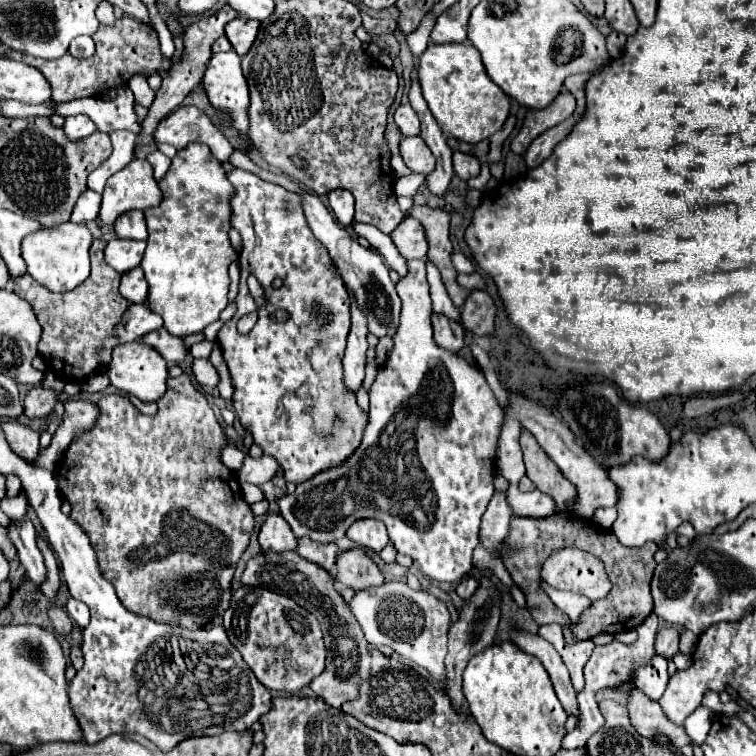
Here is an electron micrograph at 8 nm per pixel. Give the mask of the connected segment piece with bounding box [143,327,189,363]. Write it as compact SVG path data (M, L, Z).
M157 329L155 333L149 333L147 337L143 337L145 343L151 343L169 363L183 363L189 347L185 347L181 337L175 337L171 333L167 333L167 329Z

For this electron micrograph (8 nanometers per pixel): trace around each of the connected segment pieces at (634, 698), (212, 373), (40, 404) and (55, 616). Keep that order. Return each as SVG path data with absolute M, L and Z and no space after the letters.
M635 689L627 695L627 709L631 725L645 737L653 737L653 733L667 735L679 749L685 745L691 745L691 737L685 733L683 725L675 725L661 705L653 699L649 699L643 691Z
M195 359L193 361L193 373L197 377L197 381L201 385L207 385L207 387L217 387L219 383L219 373L217 369L211 365L209 359Z
M33 387L29 393L27 393L27 397L25 397L25 401L23 401L23 413L27 415L27 417L47 417L51 411L53 411L53 407L57 405L57 401L59 401L59 391L55 391L55 389L45 389L45 387Z
M51 605L51 609L49 609L49 617L51 617L51 621L53 621L55 629L73 629L71 619L69 619L69 617L67 617L67 613L65 613L65 611L61 611L59 607Z

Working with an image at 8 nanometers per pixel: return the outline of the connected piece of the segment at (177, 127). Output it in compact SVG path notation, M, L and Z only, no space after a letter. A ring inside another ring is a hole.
M179 105L163 117L153 133L155 143L169 143L175 149L185 149L189 143L203 143L221 163L233 153L233 145L225 139L221 129L195 105Z

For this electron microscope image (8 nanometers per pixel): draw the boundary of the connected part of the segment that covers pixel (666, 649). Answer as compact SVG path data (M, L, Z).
M673 627L659 629L655 635L655 655L661 655L665 659L673 659L679 653L677 643L679 643L679 631L677 629L673 629Z

